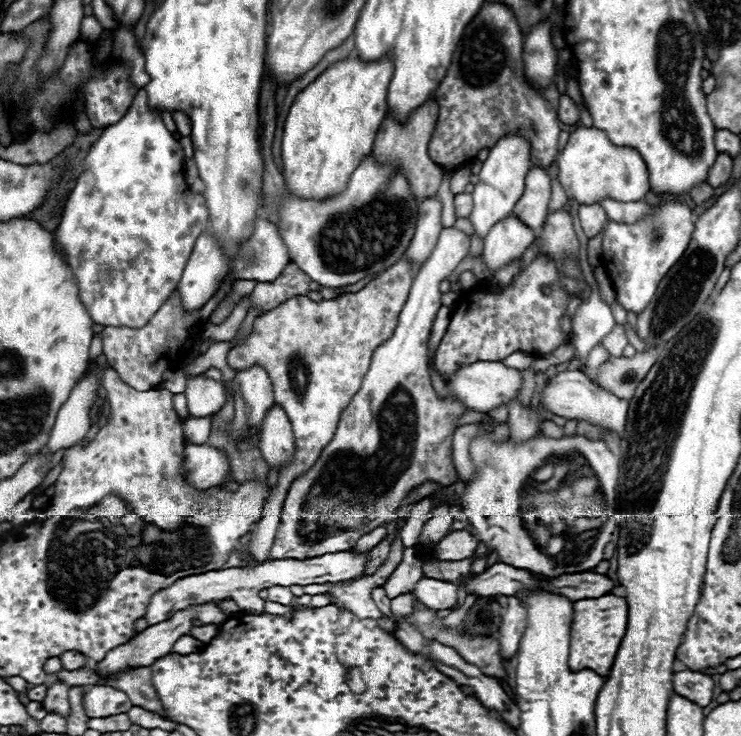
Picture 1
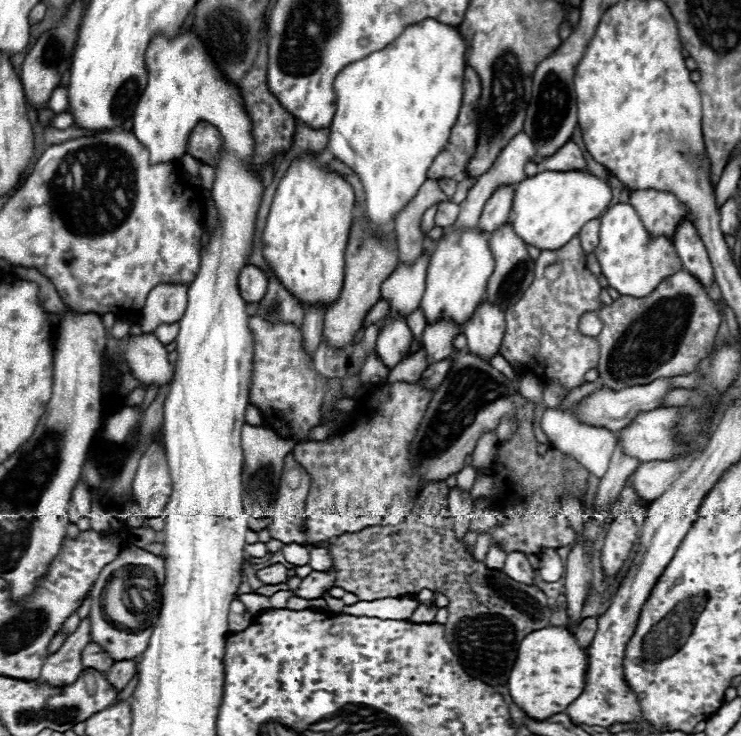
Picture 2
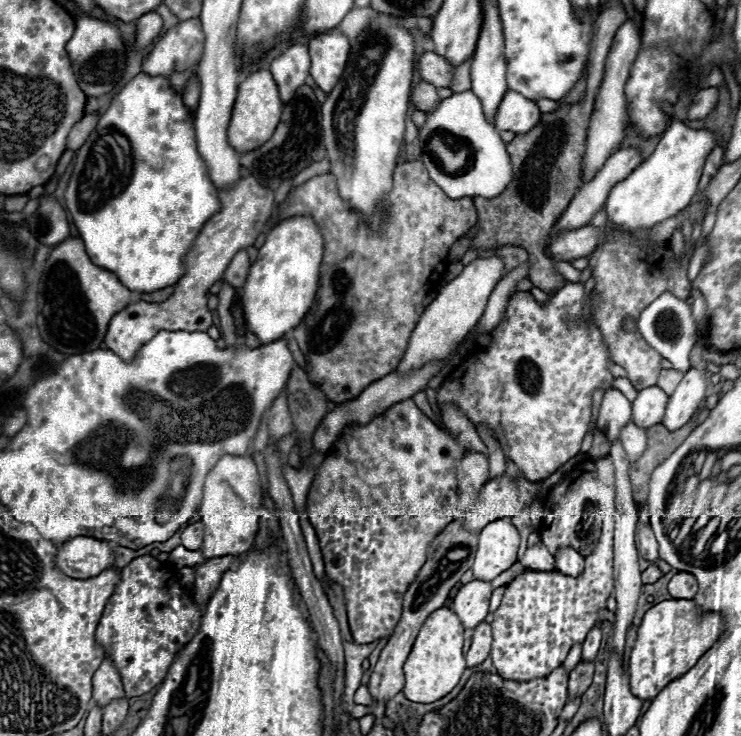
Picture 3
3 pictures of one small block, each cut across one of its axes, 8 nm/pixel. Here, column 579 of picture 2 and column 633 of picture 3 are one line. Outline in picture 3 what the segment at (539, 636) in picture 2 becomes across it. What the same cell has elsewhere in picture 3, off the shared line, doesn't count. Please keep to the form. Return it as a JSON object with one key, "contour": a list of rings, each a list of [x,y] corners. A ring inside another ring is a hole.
{"contour":[[[664,600],[652,606],[644,614],[636,642],[630,650],[630,692],[640,700],[656,698],[664,686],[684,676],[696,664],[720,632],[724,632],[724,620],[720,614],[704,614],[698,618],[692,600]]]}

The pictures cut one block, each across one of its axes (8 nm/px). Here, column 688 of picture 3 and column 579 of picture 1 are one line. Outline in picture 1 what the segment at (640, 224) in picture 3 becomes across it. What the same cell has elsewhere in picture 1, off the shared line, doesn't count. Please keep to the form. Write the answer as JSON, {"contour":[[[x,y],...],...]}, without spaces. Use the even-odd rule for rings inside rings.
{"contour":[[[576,128],[570,132],[566,148],[558,154],[558,178],[568,198],[576,198],[578,204],[596,204],[602,198],[636,202],[650,190],[648,166],[642,156],[630,146],[614,146],[608,136],[598,128]]]}

